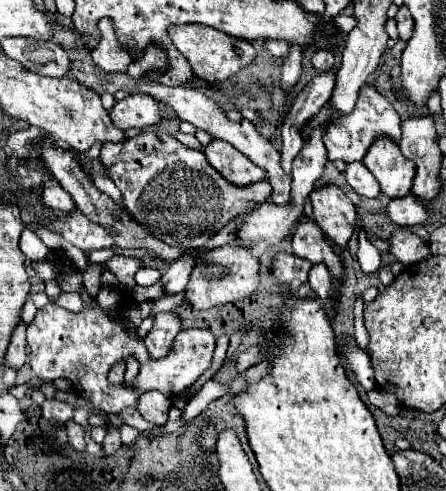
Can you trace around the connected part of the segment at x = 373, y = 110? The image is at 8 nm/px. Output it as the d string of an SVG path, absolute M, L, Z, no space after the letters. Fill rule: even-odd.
M363 85L351 115L343 115L343 119L339 119L339 123L331 123L331 127L327 127L327 135L323 135L323 143L327 147L329 161L341 159L345 163L353 163L353 161L361 161L365 157L369 145L379 135L387 135L387 137L399 141L401 139L401 119L399 119L397 111L393 109L393 105L381 93L377 93L377 89L373 85Z

